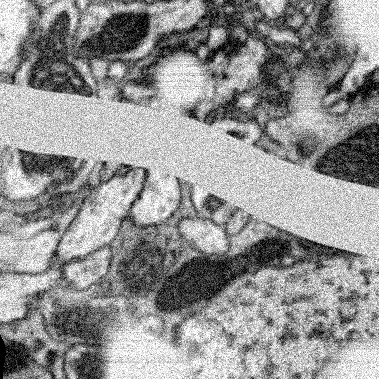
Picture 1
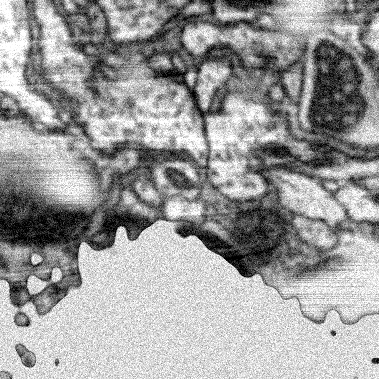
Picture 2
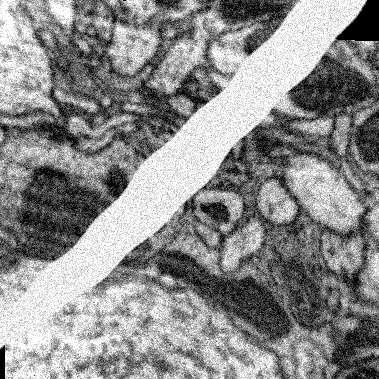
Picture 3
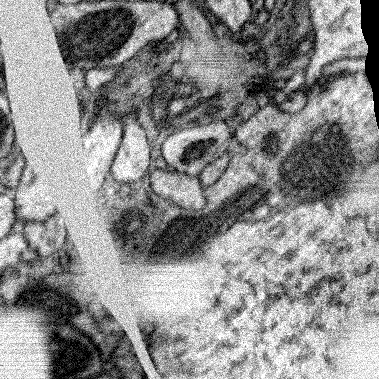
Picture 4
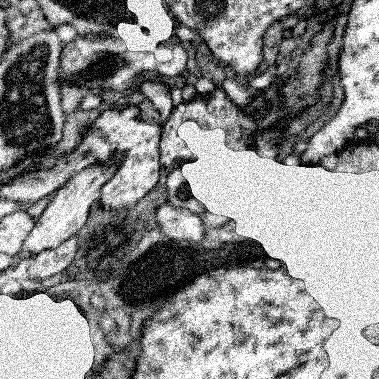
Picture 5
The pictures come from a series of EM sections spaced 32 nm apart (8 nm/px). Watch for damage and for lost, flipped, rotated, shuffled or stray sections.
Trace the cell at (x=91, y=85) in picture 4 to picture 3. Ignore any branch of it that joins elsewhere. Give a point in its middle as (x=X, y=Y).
(x=319, y=128)

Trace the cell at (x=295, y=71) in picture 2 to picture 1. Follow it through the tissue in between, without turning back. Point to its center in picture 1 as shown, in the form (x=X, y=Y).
(x=100, y=67)

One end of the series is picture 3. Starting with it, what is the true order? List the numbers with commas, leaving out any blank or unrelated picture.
3, 4, 1, 5, 2

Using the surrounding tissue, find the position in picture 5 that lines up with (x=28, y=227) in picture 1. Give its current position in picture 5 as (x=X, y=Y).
(x=5, y=204)

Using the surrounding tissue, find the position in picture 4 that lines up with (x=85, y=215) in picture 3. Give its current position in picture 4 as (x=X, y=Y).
(x=300, y=167)

